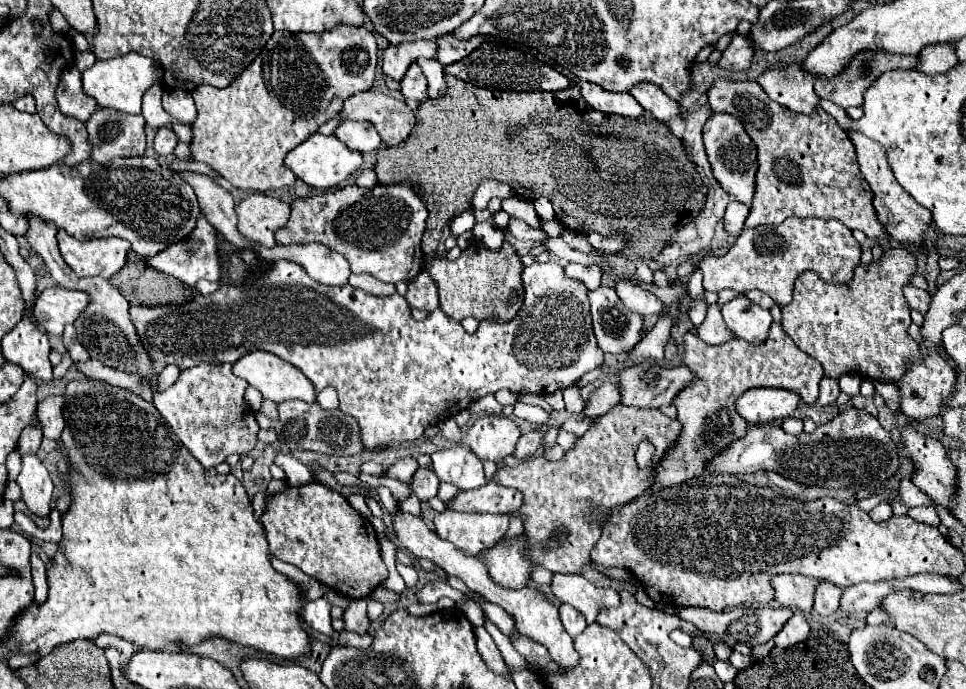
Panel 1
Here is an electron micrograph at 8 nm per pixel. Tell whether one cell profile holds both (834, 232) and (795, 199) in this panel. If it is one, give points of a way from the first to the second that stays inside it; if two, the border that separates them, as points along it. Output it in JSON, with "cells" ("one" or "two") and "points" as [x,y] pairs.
{"cells":"two","points":[[744,228],[780,225],[785,219],[800,217],[839,221],[839,223],[845,225],[852,232]]}

